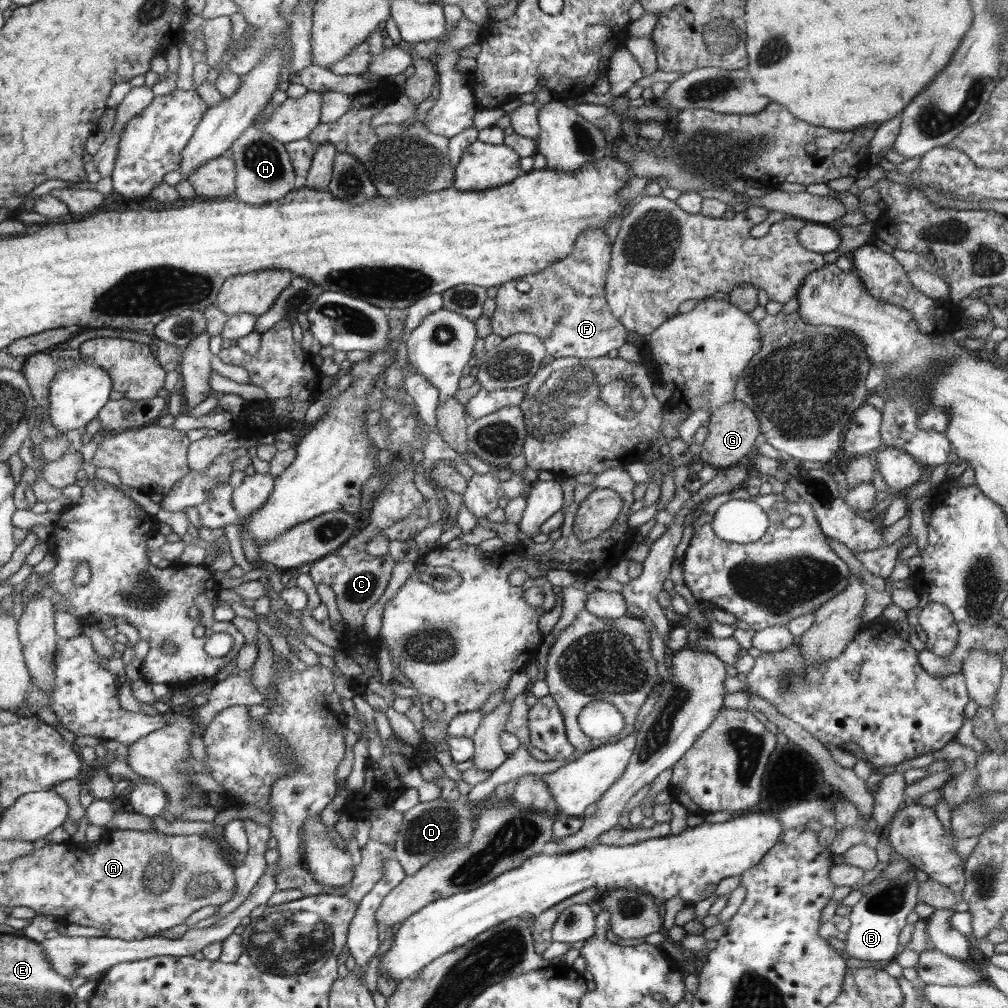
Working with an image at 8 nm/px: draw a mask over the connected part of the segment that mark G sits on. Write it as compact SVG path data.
M736 399L711 412L708 430L708 435L701 445L699 461L718 469L748 460L755 453L754 442L761 438L761 424L754 414L754 409Z

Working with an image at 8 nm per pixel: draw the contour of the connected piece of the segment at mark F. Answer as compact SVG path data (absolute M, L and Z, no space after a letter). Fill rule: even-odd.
M592 227L583 232L577 238L577 244L572 254L562 260L557 260L545 270L536 274L528 274L522 278L512 280L497 288L496 308L491 317L493 333L502 336L503 339L518 333L533 334L542 339L547 354L554 358L576 357L586 358L607 358L610 350L620 348L628 342L628 330L614 318L611 308L605 299L605 276L609 269L611 259L612 242L605 233L604 228ZM522 280L530 284L530 292L520 292L516 289L517 283Z

